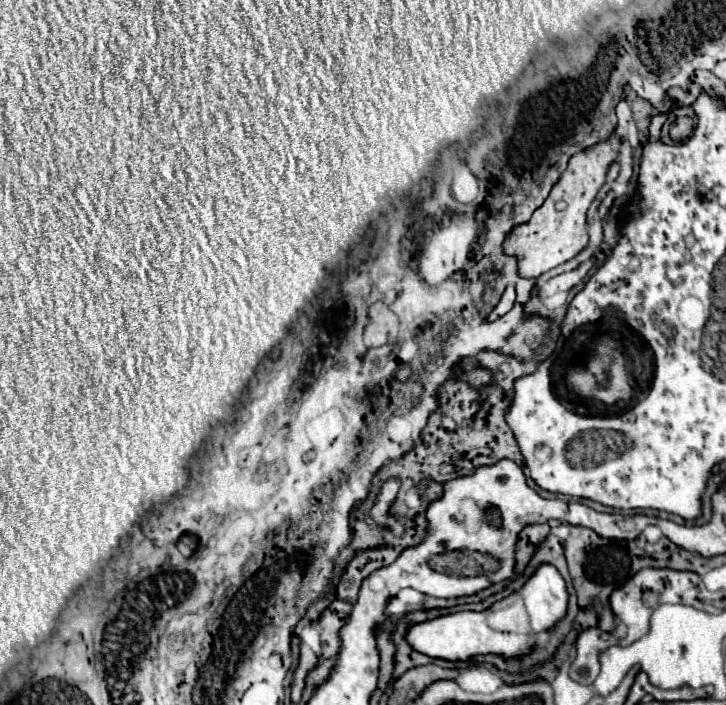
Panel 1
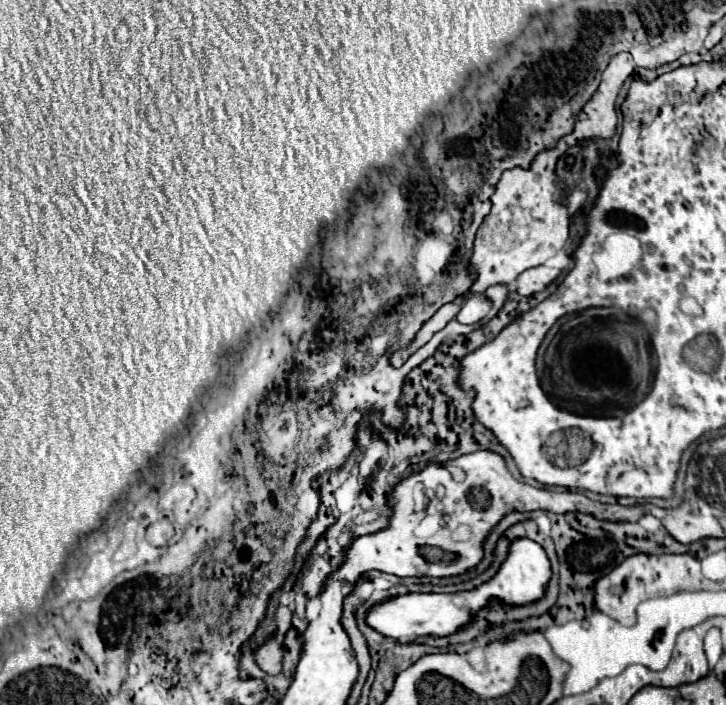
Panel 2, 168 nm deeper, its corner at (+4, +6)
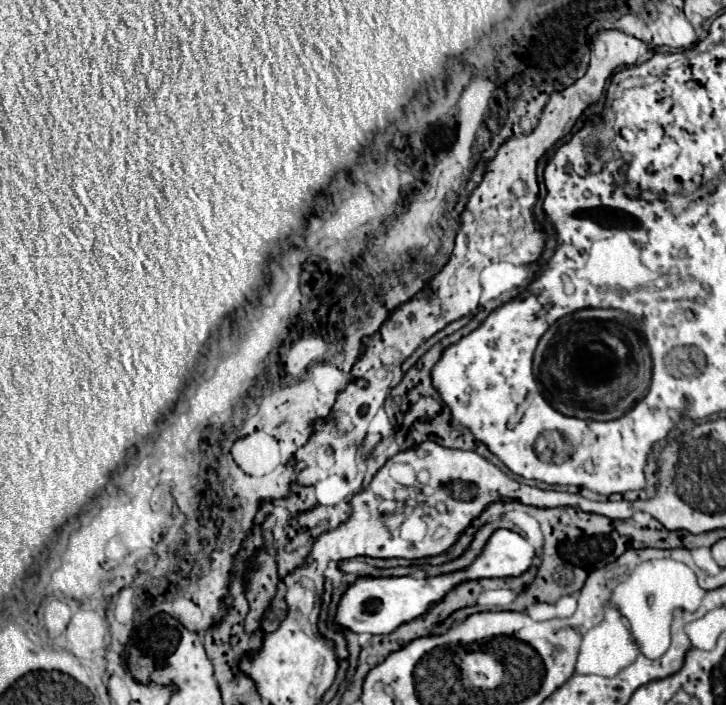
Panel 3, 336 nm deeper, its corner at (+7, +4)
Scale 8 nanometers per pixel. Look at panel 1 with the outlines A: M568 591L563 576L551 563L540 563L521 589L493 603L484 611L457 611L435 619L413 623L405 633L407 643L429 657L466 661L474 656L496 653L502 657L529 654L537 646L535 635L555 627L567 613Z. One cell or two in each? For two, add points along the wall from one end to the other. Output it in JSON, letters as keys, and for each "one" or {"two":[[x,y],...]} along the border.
{"A":"one"}

